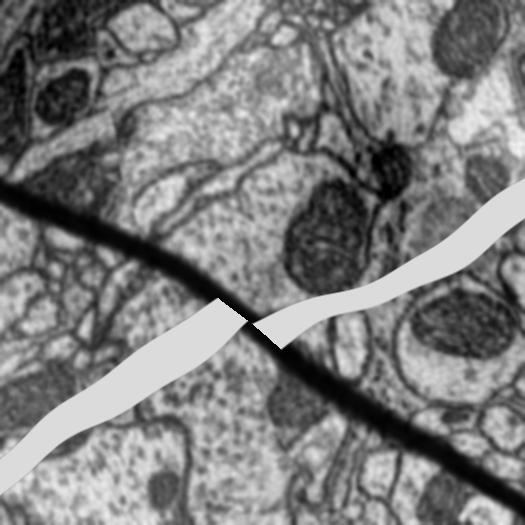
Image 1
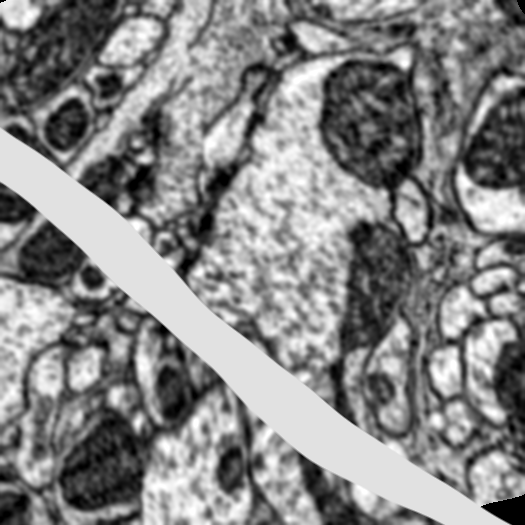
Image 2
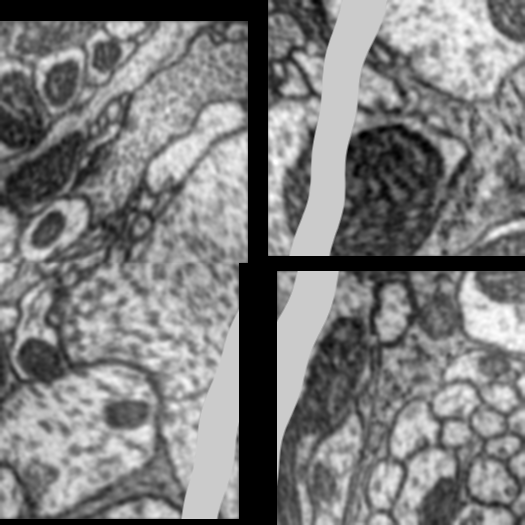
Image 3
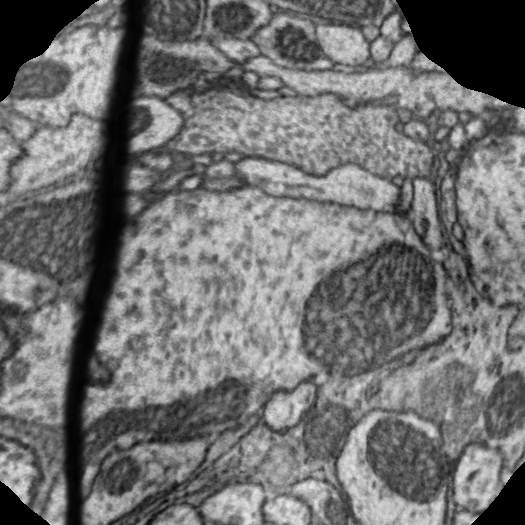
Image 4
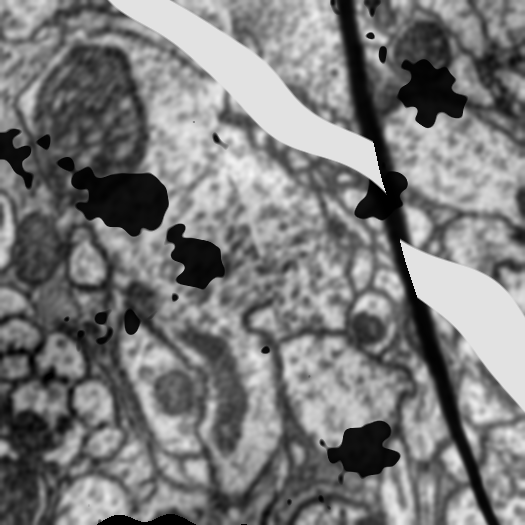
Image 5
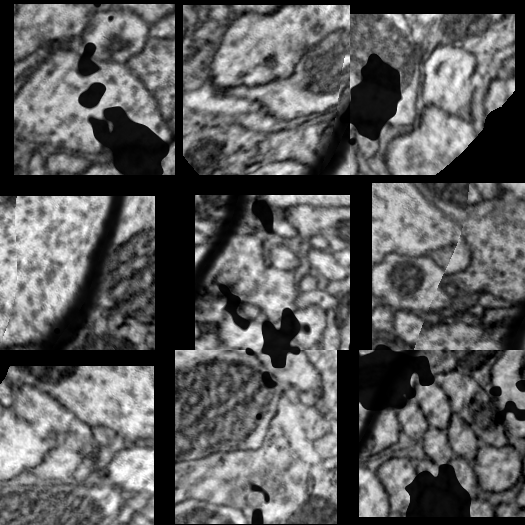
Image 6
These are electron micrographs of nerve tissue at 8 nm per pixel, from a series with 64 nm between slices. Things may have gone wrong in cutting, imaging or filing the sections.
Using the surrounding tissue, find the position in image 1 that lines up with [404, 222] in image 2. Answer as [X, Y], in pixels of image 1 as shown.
[339, 362]

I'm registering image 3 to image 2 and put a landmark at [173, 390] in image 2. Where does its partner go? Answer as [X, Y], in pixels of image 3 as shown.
[39, 356]

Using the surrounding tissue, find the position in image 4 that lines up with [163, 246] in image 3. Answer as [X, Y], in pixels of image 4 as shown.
[200, 215]

